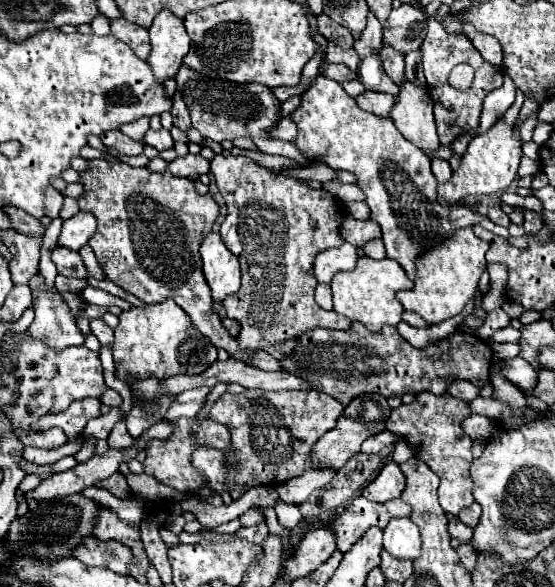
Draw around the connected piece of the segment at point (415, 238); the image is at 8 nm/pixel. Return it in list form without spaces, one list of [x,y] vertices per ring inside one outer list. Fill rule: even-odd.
[[[317,76],[301,96],[299,108],[291,114],[299,136],[295,146],[311,162],[323,162],[357,176],[357,186],[365,192],[371,218],[383,230],[387,258],[397,260],[407,276],[415,280],[415,262],[427,248],[439,246],[453,230],[480,225],[489,231],[496,226],[484,215],[469,208],[457,208],[457,222],[447,206],[437,202],[437,178],[431,172],[431,160],[407,142],[389,118],[375,116],[357,106],[343,86],[335,80]]]

